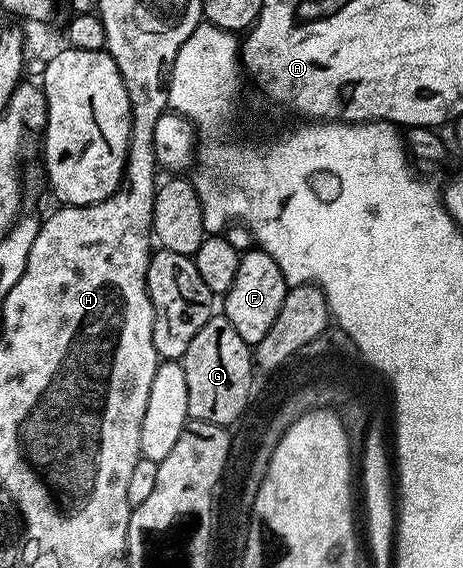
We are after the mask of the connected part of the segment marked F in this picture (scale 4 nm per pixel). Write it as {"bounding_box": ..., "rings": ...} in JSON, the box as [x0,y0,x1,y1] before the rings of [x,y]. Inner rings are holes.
{"bounding_box":[221,250,289,346],"rings":[[[262,250],[244,251],[239,258],[237,278],[233,278],[233,286],[225,293],[221,308],[227,321],[241,334],[248,346],[254,346],[269,334],[269,326],[273,326],[273,318],[277,318],[277,310],[281,310],[281,302],[285,302],[285,294],[289,287],[287,279],[281,274],[281,266],[273,262],[269,253]]]}

